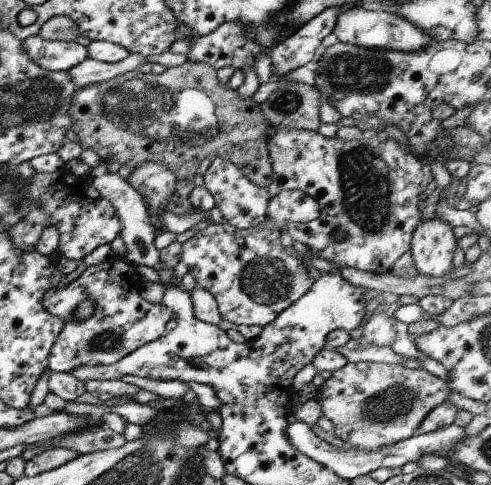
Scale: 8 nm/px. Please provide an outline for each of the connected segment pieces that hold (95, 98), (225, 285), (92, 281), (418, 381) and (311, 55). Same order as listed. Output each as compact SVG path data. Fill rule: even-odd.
M185 61L181 65L163 69L158 75L133 70L105 82L75 88L68 104L68 115L72 120L70 128L77 134L76 140L83 149L92 148L107 163L118 162L130 170L145 161L157 161L170 167L177 179L183 179L183 190L174 190L166 204L165 209L171 214L197 212L189 204L188 194L194 187L195 170L207 156L224 158L233 163L247 180L258 187L266 187L272 181L272 168L266 149L266 136L271 125L251 98L241 100L235 90L219 83L215 71L203 63Z
M281 189L274 194L266 206L266 218L257 226L248 229L238 229L223 221L216 225L213 222L203 230L197 231L192 237L181 242L179 262L187 266L187 272L195 278L197 286L207 290L215 299L220 320L231 324L255 324L265 326L298 298L310 289L314 279L309 275L308 268L293 255L285 254L279 243L281 228L287 223L306 223L319 216L321 205L317 199L305 194L301 189Z
M107 256L103 262L87 267L67 285L53 287L43 293L40 301L44 309L64 320L63 328L47 357L47 367L51 373L69 373L80 366L109 366L163 334L172 312L159 303L150 303L141 298L139 290L142 281L134 267L125 258ZM85 298L95 302L92 315L75 319L75 306Z
M359 361L343 365L331 373L318 387L317 399L320 404L320 414L333 424L334 436L361 450L375 449L392 445L394 442L409 438L416 434L421 419L437 405L446 402L447 385L445 381L431 375L423 367L407 368L402 365L388 363L372 363Z
M334 7L325 9L273 45L268 52L271 68L282 75L297 66L308 66L314 60L323 38L332 32L339 10Z

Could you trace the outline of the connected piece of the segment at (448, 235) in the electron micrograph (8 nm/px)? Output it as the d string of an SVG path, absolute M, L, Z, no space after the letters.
M424 214L415 225L408 251L411 253L413 266L418 274L433 277L449 275L453 250L456 249L456 239L451 228L451 225L437 217L424 219Z

